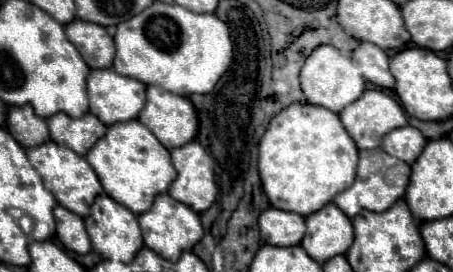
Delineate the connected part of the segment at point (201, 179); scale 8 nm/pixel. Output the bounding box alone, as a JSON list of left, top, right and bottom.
[169,140,217,212]

